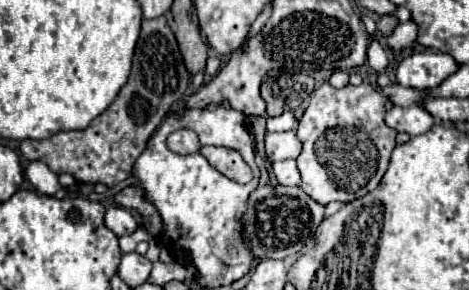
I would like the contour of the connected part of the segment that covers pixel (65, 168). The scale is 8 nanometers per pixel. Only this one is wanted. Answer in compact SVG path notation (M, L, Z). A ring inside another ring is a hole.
M164 16L142 20L142 32L134 50L134 64L128 82L118 92L116 100L92 120L84 130L58 132L46 140L24 140L20 144L22 156L28 160L42 160L54 174L70 174L76 182L114 186L132 174L136 158L146 148L150 134L166 118L170 106L184 94L190 74L184 68L176 38Z

